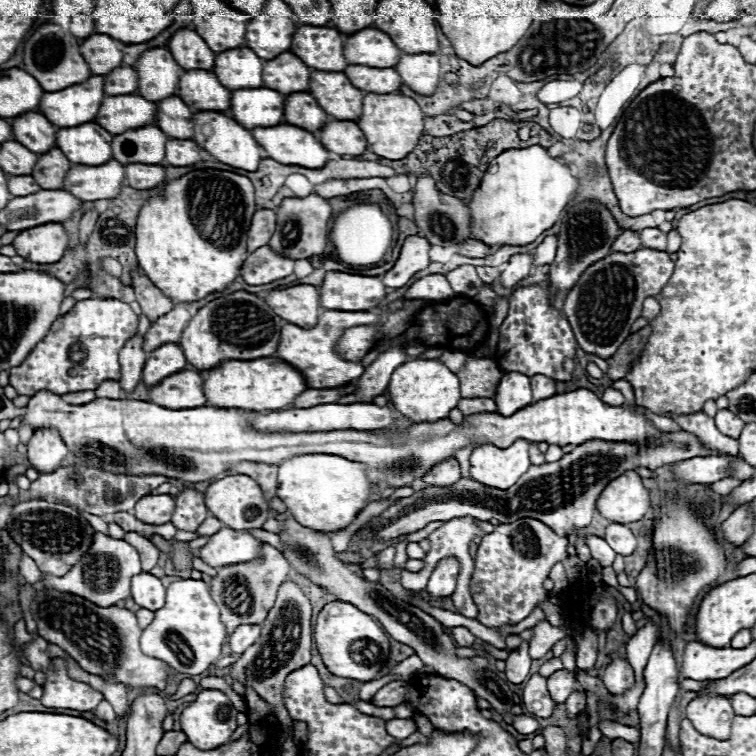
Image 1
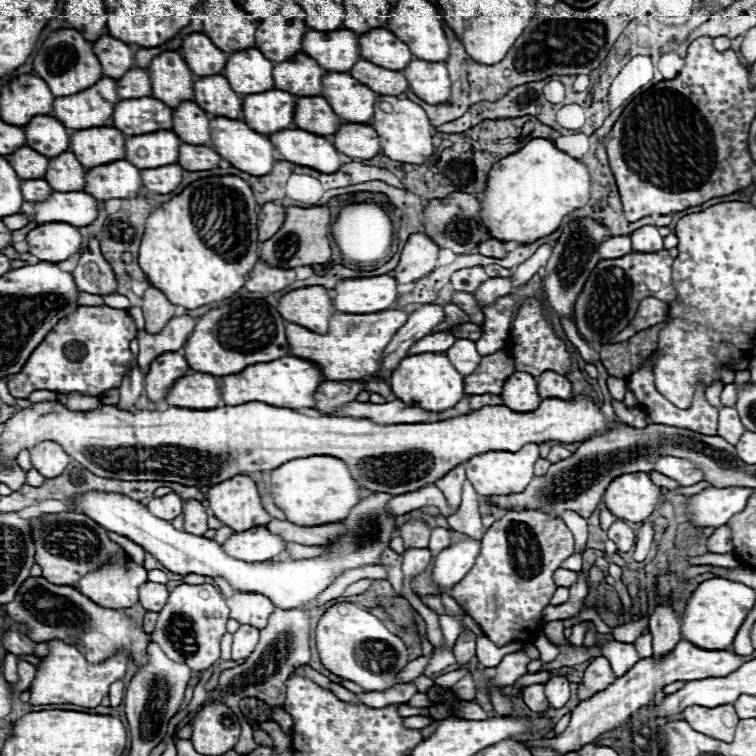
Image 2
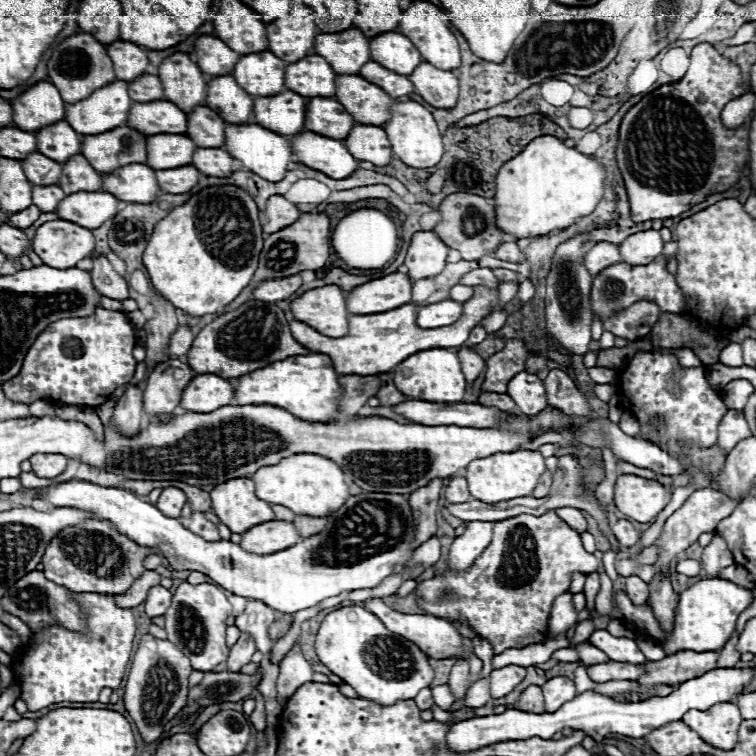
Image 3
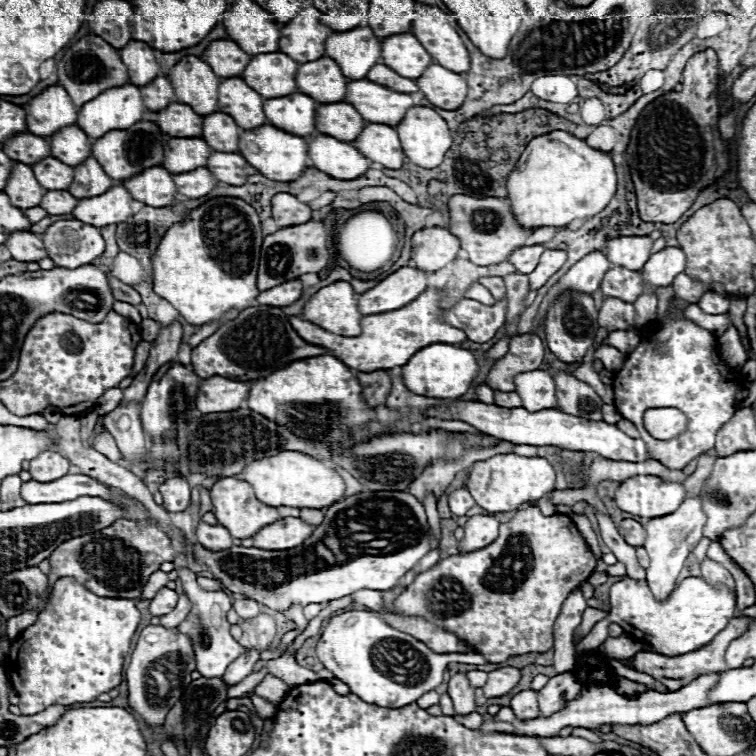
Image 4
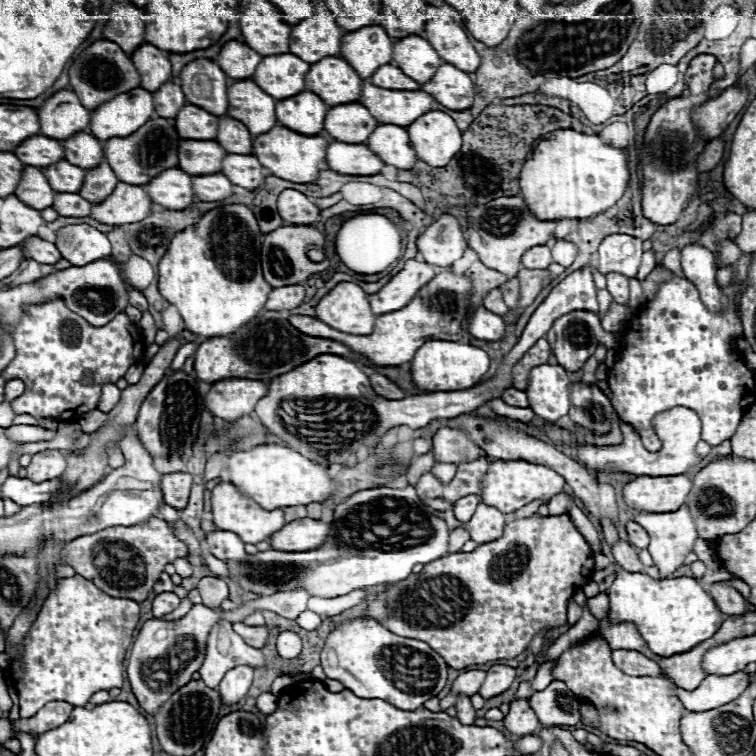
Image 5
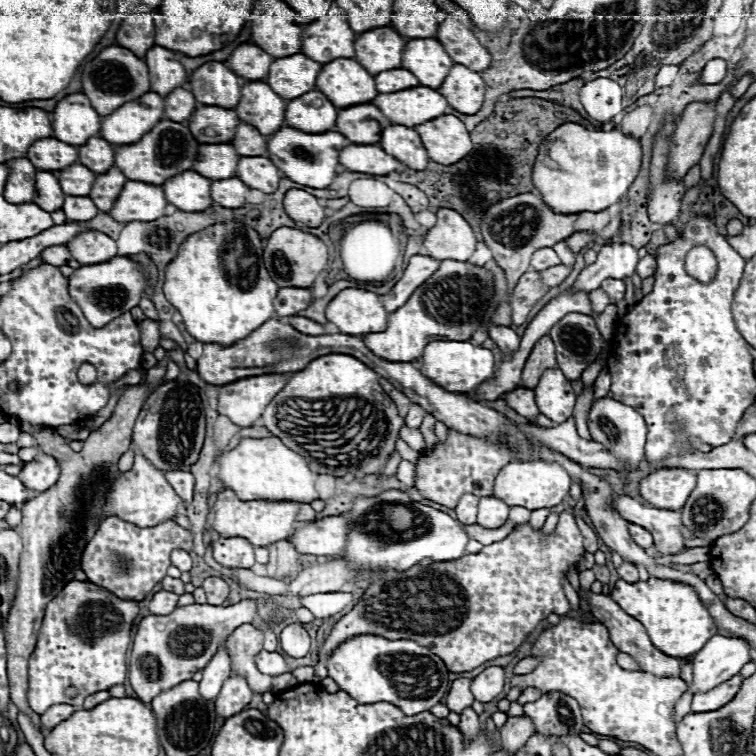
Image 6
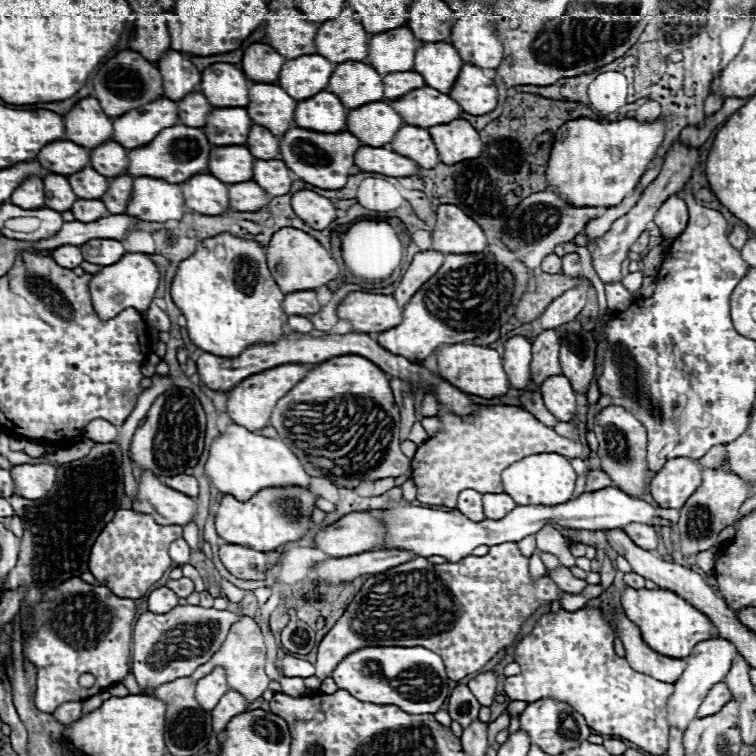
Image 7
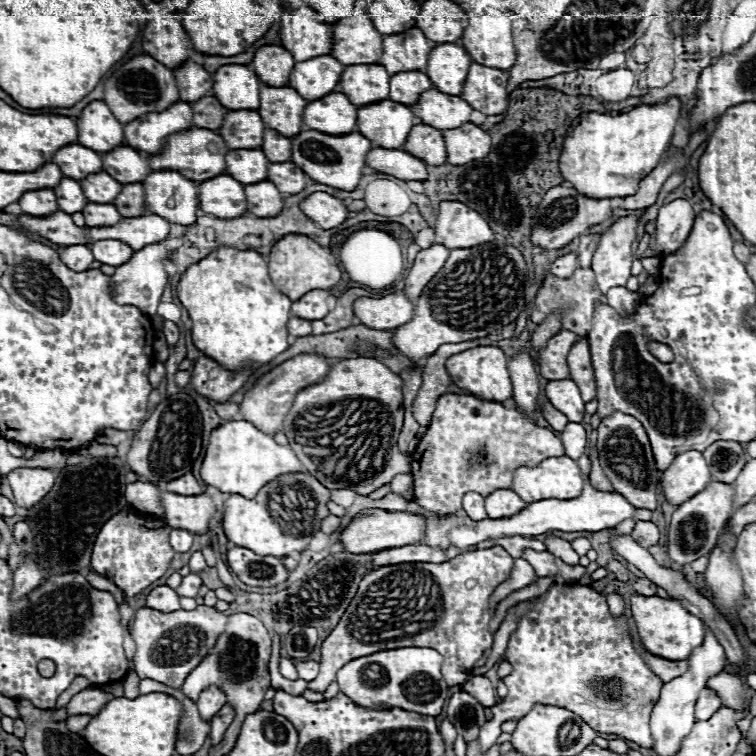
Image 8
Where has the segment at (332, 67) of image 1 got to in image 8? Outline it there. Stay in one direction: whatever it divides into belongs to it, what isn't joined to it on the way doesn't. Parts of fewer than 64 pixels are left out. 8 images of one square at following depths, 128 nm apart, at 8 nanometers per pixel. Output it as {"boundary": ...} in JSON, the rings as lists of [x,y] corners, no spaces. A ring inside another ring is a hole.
{"boundary":[[[410,28],[406,32],[382,38],[382,56],[378,64],[384,66],[388,74],[422,70],[426,68],[432,48],[434,44],[426,40],[420,28]]]}

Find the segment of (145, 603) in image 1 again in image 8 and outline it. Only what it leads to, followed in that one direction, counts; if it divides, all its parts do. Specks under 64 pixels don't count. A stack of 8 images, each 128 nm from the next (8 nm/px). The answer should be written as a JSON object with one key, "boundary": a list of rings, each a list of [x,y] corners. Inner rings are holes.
{"boundary":[[[158,586],[148,594],[146,606],[158,612],[174,612],[174,610],[180,610],[178,600],[180,600],[178,594],[170,586]]]}

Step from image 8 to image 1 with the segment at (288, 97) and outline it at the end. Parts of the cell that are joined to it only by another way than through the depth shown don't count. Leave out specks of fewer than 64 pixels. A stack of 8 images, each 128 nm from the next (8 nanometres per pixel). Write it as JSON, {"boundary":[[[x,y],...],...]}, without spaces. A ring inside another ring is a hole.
{"boundary":[[[186,70],[180,74],[176,96],[194,110],[224,112],[230,108],[230,90],[210,70]]]}

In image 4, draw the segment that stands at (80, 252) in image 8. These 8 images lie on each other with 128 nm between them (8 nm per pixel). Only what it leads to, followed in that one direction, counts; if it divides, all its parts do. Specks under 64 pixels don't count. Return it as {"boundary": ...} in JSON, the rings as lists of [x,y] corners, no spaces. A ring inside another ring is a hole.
{"boundary":[[[28,230],[12,232],[12,236],[8,236],[4,246],[10,250],[12,258],[20,260],[20,262],[38,262],[40,258],[48,256],[42,240]]]}

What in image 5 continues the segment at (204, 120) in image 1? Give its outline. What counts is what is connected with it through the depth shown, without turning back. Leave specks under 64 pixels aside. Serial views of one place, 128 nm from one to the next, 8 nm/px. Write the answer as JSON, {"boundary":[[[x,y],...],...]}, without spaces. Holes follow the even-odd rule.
{"boundary":[[[274,126],[252,140],[252,156],[256,156],[260,164],[272,172],[272,176],[296,184],[308,184],[318,178],[318,172],[322,168],[326,168],[326,160],[324,160],[326,146],[328,140],[320,136],[306,136],[306,134],[292,132],[284,126]]]}

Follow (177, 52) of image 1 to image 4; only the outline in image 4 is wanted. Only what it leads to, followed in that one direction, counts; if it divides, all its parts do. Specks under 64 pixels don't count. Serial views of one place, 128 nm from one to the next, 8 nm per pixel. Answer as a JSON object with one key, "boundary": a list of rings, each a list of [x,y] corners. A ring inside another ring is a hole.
{"boundary":[[[214,40],[210,46],[204,50],[204,60],[206,64],[214,70],[216,76],[220,78],[232,78],[240,76],[246,64],[250,62],[250,54],[240,50],[240,46],[232,40]]]}

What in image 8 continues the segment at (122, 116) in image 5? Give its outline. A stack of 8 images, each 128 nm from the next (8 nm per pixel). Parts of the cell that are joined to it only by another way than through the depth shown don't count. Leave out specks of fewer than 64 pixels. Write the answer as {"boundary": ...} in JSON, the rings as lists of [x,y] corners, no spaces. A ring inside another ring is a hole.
{"boundary":[[[176,102],[164,112],[150,112],[140,120],[124,124],[124,144],[148,154],[154,154],[162,148],[164,140],[180,130],[194,128],[190,104]]]}

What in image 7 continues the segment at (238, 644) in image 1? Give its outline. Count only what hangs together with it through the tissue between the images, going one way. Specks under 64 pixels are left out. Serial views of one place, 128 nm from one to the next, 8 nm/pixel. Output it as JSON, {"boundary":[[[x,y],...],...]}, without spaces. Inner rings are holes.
{"boundary":[[[228,690],[228,692],[220,698],[220,702],[216,704],[216,708],[212,710],[212,720],[214,720],[212,726],[214,726],[214,732],[220,734],[220,732],[226,728],[226,724],[228,724],[234,716],[242,714],[246,708],[248,708],[248,702],[244,700],[244,696],[242,696],[240,692],[236,692],[236,690]]]}

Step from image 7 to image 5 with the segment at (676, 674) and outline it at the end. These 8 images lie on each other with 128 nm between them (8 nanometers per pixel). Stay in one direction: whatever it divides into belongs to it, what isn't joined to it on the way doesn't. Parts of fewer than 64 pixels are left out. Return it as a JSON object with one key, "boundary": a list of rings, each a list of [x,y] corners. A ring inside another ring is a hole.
{"boundary":[[[608,618],[600,620],[600,634],[608,640],[612,650],[636,650],[648,658],[656,658],[656,654],[642,640],[634,624],[610,624]]]}

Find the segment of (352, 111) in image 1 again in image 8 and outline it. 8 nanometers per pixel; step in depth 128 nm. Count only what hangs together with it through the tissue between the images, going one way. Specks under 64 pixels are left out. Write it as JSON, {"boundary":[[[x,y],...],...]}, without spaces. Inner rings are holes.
{"boundary":[[[434,88],[422,92],[418,102],[412,104],[410,108],[412,108],[412,114],[420,118],[424,124],[440,128],[440,130],[460,128],[466,122],[480,127],[480,124],[484,124],[488,118],[482,112],[474,110],[460,96],[448,96]]]}

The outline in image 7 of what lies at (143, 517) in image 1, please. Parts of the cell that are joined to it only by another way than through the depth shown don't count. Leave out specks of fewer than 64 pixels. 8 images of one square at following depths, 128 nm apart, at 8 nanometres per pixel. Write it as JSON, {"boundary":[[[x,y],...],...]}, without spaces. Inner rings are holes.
{"boundary":[[[178,474],[178,476],[170,476],[170,478],[164,478],[164,482],[178,490],[178,492],[184,492],[186,496],[192,496],[196,498],[198,496],[198,482],[194,476],[188,476],[188,474]]]}

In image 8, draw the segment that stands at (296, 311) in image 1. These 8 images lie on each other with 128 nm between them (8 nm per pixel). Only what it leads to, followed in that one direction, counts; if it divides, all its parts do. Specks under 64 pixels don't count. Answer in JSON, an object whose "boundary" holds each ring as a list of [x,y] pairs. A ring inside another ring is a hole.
{"boundary":[[[388,294],[384,298],[358,298],[354,316],[360,324],[376,330],[394,330],[412,318],[414,304],[404,294]]]}

